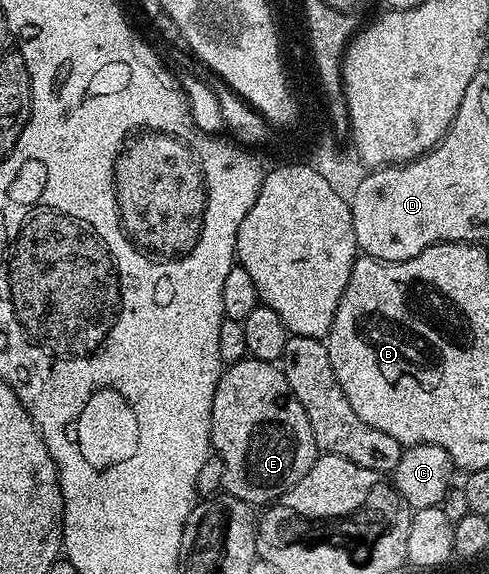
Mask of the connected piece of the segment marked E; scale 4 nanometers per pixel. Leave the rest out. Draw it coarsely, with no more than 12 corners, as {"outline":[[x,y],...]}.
{"outline":[[272,361],[223,368],[210,443],[222,489],[262,507],[320,456]]}

